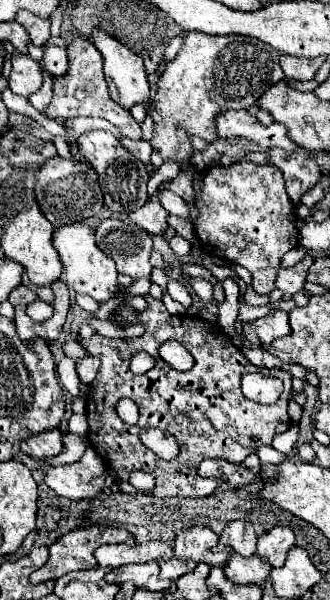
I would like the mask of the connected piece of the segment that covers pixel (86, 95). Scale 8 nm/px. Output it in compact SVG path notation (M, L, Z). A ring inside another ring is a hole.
M75 37L67 45L69 55L69 71L63 75L63 79L53 79L53 99L49 107L43 109L43 115L49 119L69 119L77 115L85 117L103 117L111 121L125 137L139 141L141 139L141 125L131 117L131 113L123 107L119 107L107 93L107 83L103 77L103 57L97 51L97 47L81 37Z

